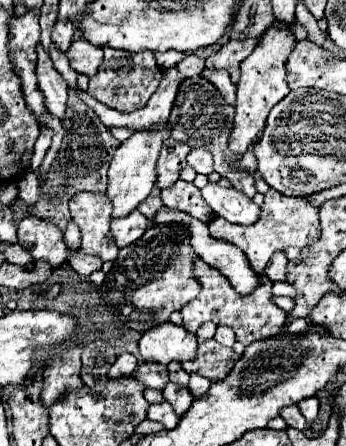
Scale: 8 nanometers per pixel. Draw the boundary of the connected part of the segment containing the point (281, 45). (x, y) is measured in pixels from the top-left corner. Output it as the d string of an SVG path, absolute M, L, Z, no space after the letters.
M274 21L270 31L260 37L252 55L242 61L242 65L240 65L242 77L240 77L240 83L238 83L238 99L236 99L236 105L234 105L236 117L234 117L234 129L232 129L232 135L230 135L230 149L234 153L244 155L248 145L252 145L254 137L258 137L262 133L270 109L290 93L288 83L286 83L284 65L286 65L286 59L292 53L294 45L296 45L296 37L290 31L290 25Z

